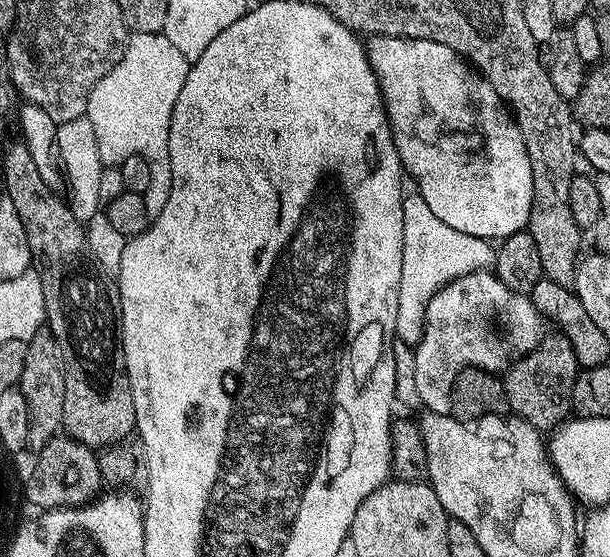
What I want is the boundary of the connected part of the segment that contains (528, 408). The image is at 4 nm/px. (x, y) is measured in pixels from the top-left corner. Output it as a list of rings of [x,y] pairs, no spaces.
[[[561,335],[553,336],[543,336],[542,342],[528,356],[515,361],[504,374],[509,412],[514,412],[515,418],[527,421],[533,429],[539,431],[553,430],[571,416],[572,387],[576,387],[580,372],[572,343],[568,343],[568,339]]]

